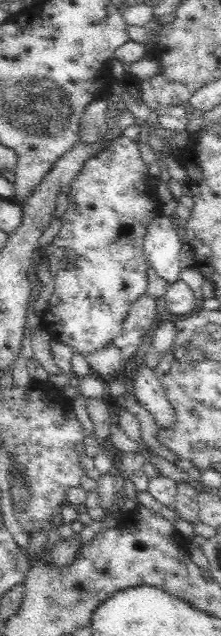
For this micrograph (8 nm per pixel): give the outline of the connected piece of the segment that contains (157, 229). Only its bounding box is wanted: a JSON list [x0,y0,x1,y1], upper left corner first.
[143,212,182,285]

